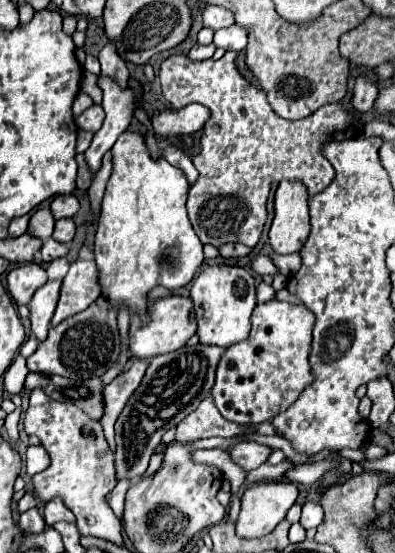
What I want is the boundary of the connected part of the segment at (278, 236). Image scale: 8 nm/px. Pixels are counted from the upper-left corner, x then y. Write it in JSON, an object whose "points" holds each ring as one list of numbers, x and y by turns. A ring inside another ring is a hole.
{"points":[[283,180,275,190,275,218,269,230,269,244,277,254,299,252,309,236,309,202,303,184]]}

